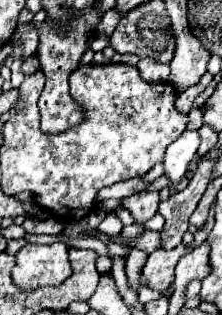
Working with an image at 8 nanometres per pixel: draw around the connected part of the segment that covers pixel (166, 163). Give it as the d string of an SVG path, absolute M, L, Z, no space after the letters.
M183 131L179 139L175 139L163 157L163 167L165 167L165 177L169 179L169 189L173 191L175 185L185 177L187 167L191 159L197 155L199 147L199 133L197 131Z

